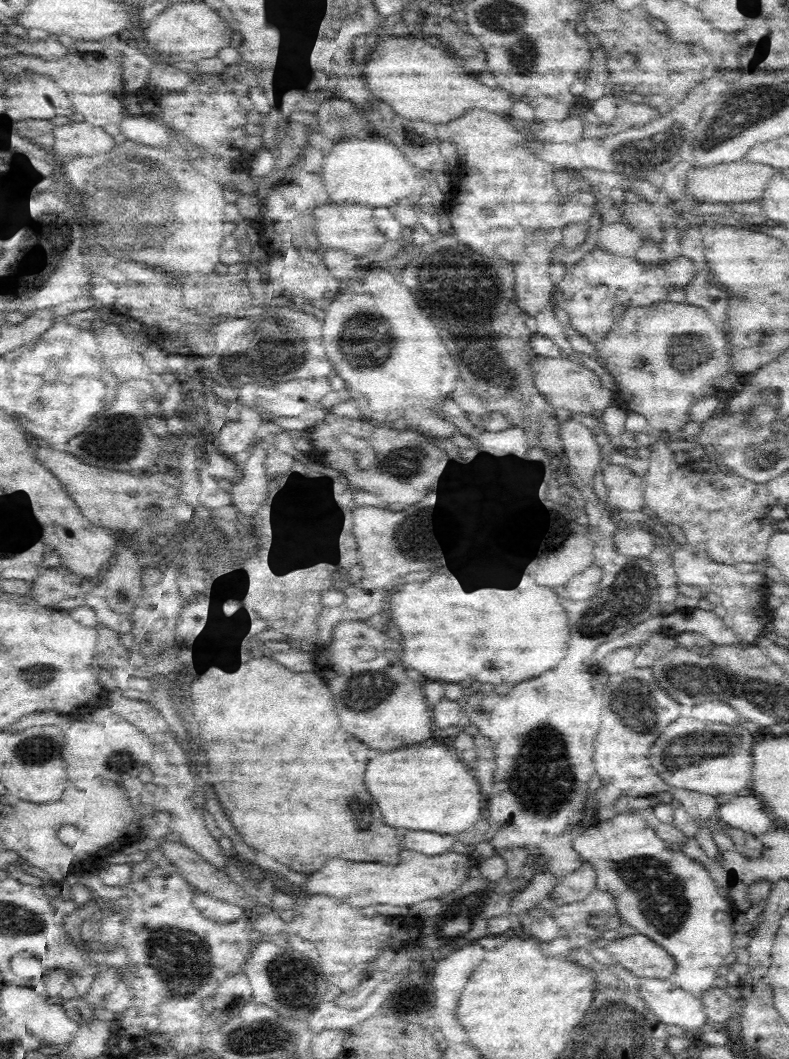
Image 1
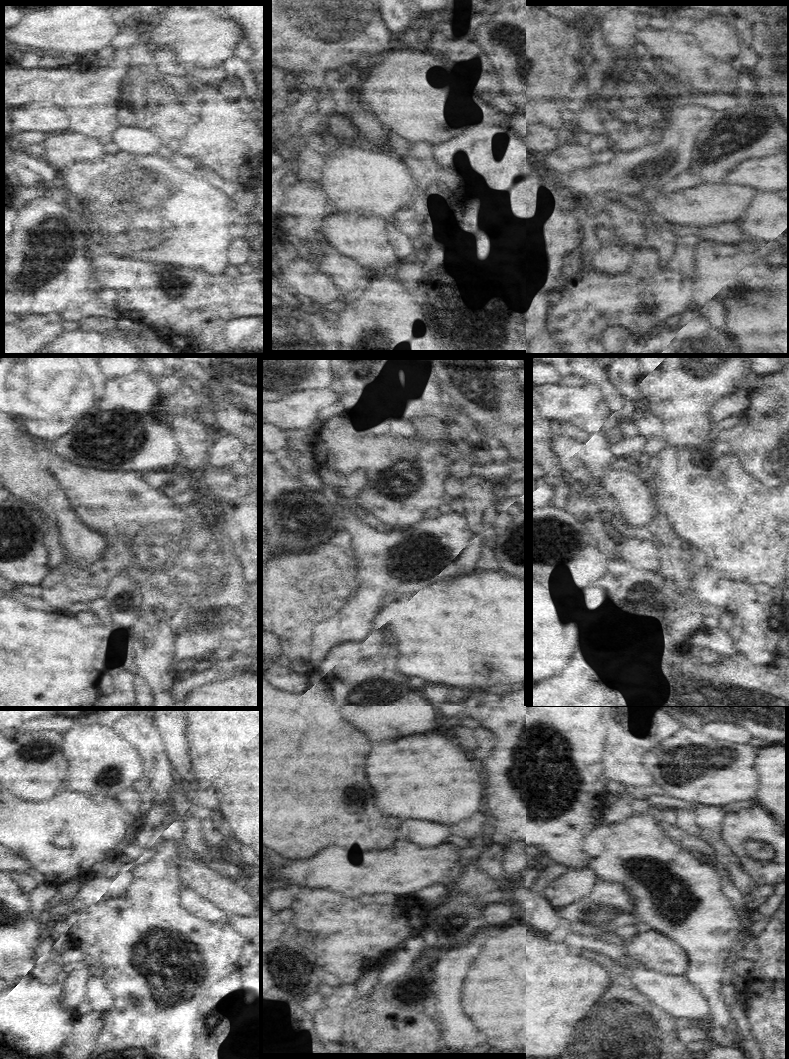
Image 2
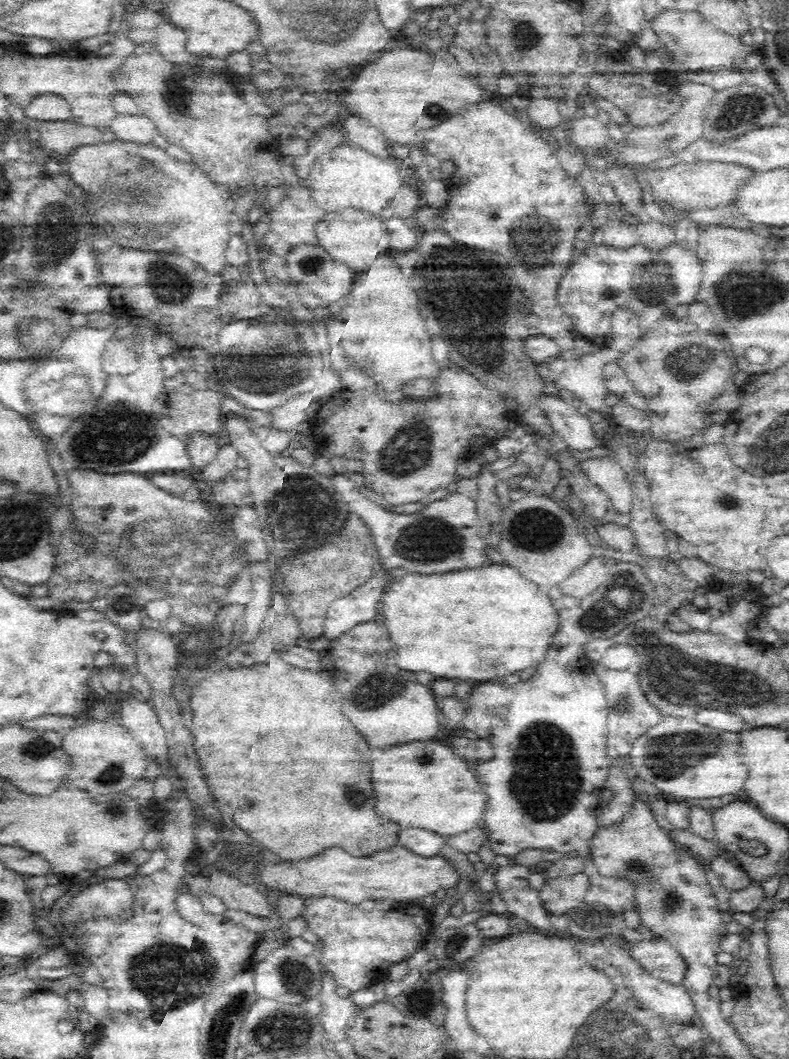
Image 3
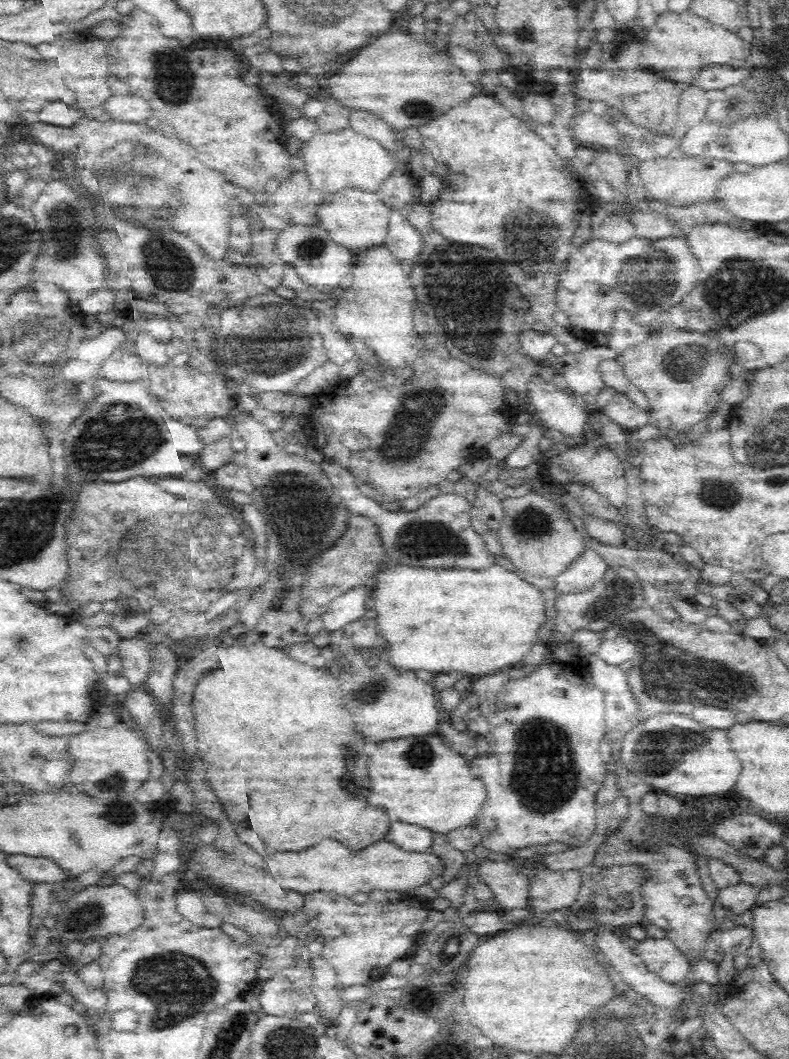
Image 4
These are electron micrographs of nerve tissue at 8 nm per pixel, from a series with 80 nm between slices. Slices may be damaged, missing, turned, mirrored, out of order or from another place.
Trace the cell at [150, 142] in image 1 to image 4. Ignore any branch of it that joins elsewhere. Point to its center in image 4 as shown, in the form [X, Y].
[132, 109]

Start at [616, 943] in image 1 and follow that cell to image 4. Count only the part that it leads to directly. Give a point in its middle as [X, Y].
[662, 957]

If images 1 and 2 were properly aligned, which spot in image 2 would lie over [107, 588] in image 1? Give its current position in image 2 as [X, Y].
[108, 590]

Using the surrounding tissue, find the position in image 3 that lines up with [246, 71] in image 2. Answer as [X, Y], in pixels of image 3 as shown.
[247, 63]

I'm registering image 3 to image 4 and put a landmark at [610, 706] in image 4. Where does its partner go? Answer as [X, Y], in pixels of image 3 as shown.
[615, 710]

